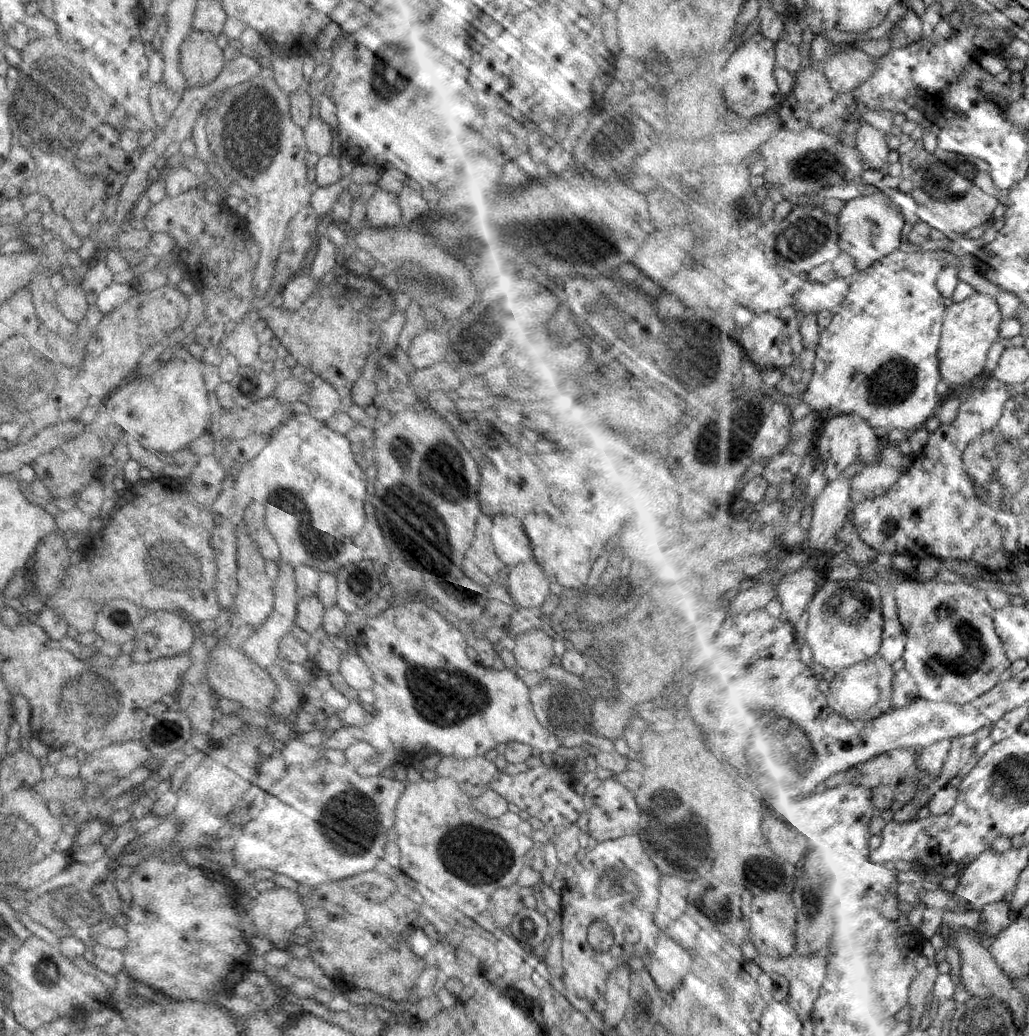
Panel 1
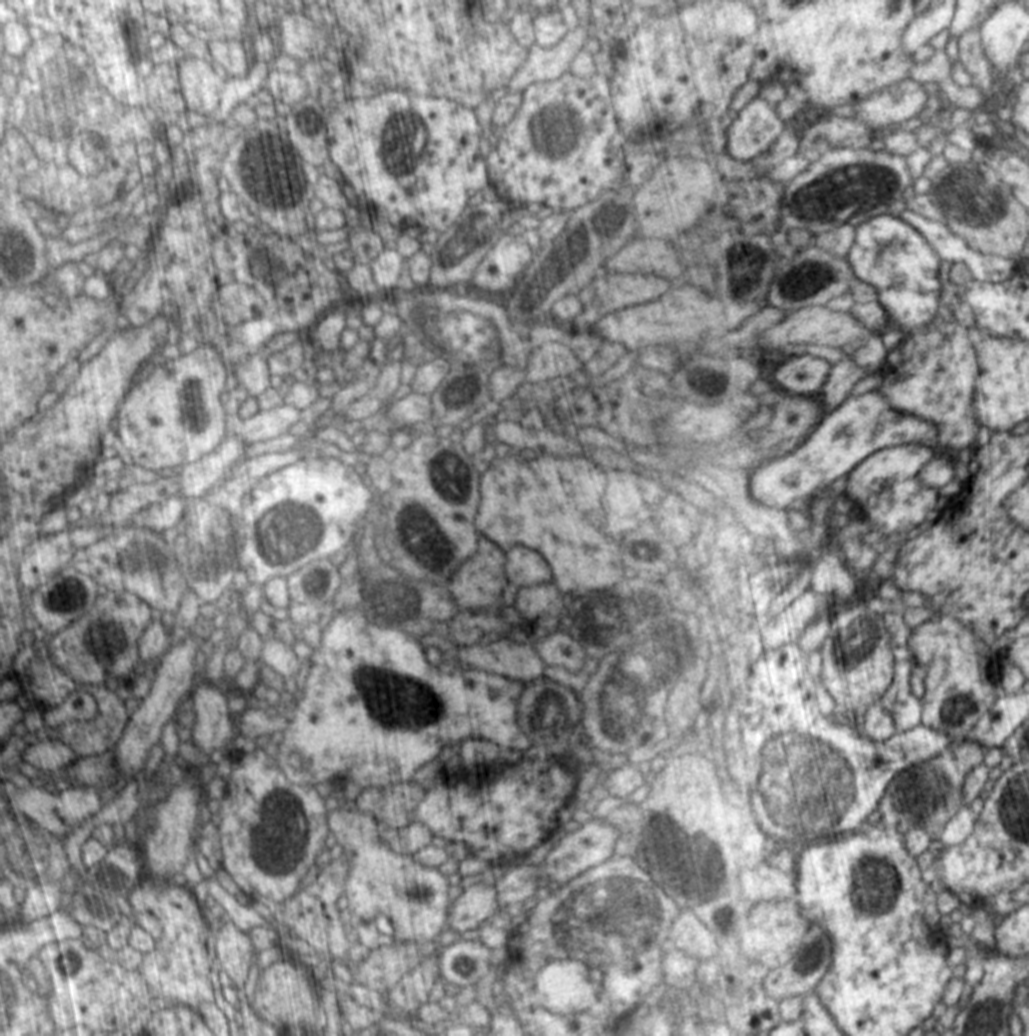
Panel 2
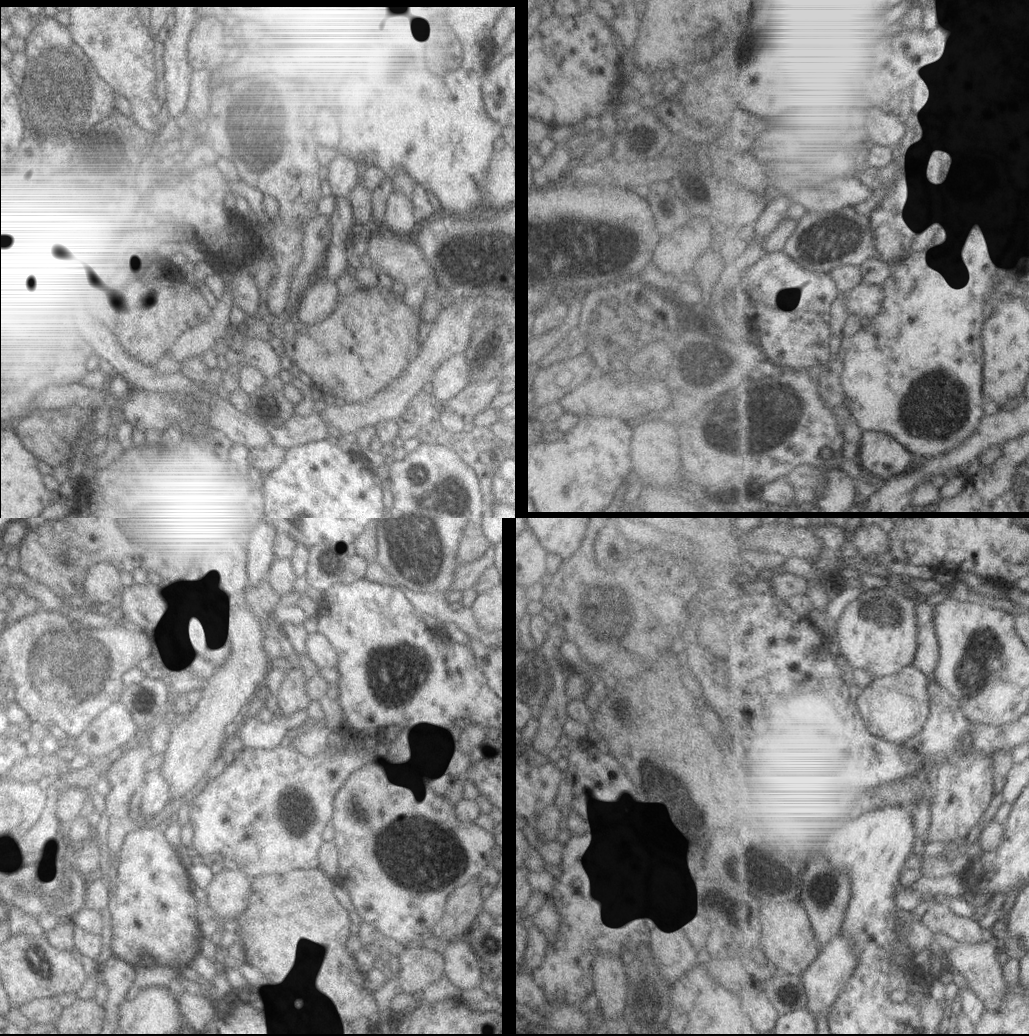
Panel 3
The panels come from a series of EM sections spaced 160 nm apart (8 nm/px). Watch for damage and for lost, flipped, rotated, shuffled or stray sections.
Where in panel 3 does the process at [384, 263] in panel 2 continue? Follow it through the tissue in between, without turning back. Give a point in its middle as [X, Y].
[398, 214]

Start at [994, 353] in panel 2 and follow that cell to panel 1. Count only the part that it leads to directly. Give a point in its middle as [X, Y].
[972, 329]

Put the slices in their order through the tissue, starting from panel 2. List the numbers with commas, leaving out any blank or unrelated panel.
2, 1, 3

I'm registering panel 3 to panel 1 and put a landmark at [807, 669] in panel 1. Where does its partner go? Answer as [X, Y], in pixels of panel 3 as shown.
[838, 679]

